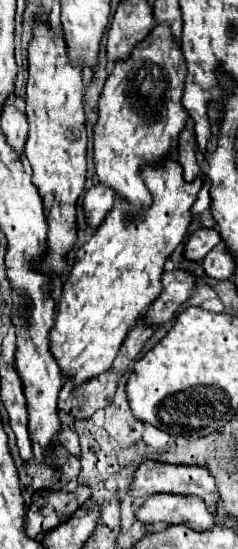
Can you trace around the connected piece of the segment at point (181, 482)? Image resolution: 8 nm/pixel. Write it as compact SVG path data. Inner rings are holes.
M143 460L133 476L133 482L129 486L131 496L151 496L157 492L169 492L169 494L187 494L187 496L197 496L207 502L209 510L217 510L217 504L221 500L215 476L207 466L195 466L195 464L165 464L165 462L153 462L153 460Z

